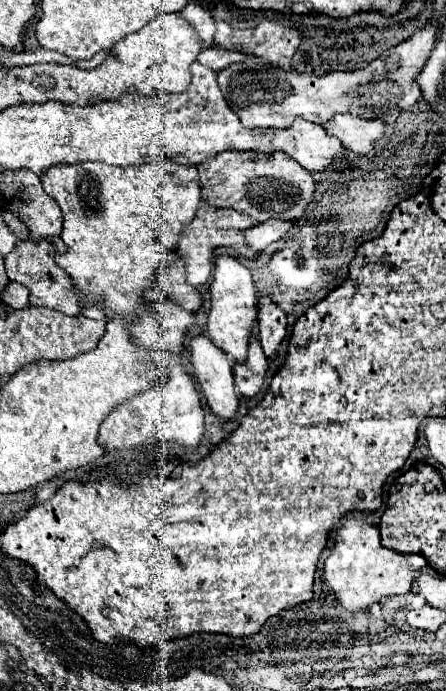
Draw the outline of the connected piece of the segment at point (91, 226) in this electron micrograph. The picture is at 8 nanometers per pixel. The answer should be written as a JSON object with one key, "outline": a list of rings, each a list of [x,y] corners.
{"outline":[[[146,159],[140,167],[114,167],[86,161],[74,167],[50,167],[40,181],[46,195],[54,197],[62,209],[64,225],[60,237],[68,251],[66,255],[58,255],[58,265],[74,279],[74,285],[114,315],[132,315],[138,307],[148,307],[150,301],[144,299],[144,291],[152,287],[158,263],[174,251],[182,227],[194,219],[200,205],[198,171],[170,159]]]}

